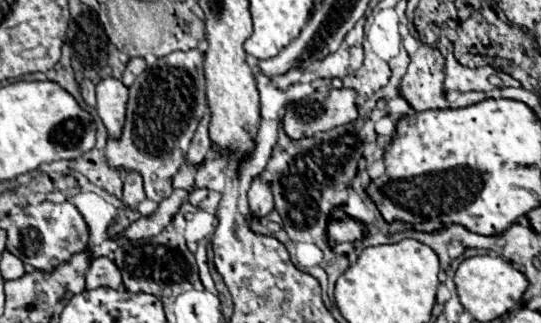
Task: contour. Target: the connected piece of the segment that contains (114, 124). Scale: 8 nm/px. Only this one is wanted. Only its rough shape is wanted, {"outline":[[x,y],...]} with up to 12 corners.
{"outline":[[117,79],[97,85],[97,113],[119,139],[125,125],[127,87]]}

